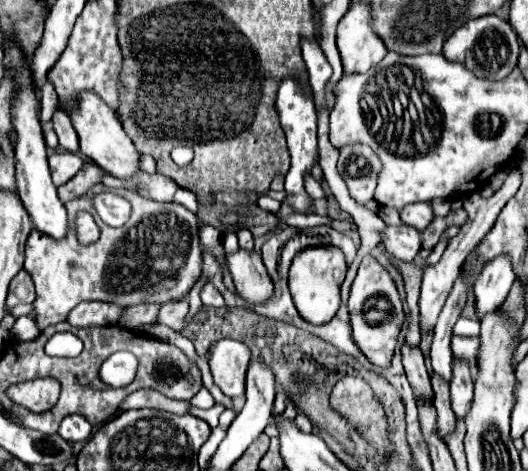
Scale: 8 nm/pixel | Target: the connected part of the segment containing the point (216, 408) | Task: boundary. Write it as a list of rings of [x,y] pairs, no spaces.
[[[216,403],[210,409],[200,409],[192,406],[189,408],[189,413],[206,421],[211,428],[215,428],[218,426],[219,417],[224,410],[225,407],[222,404]]]

